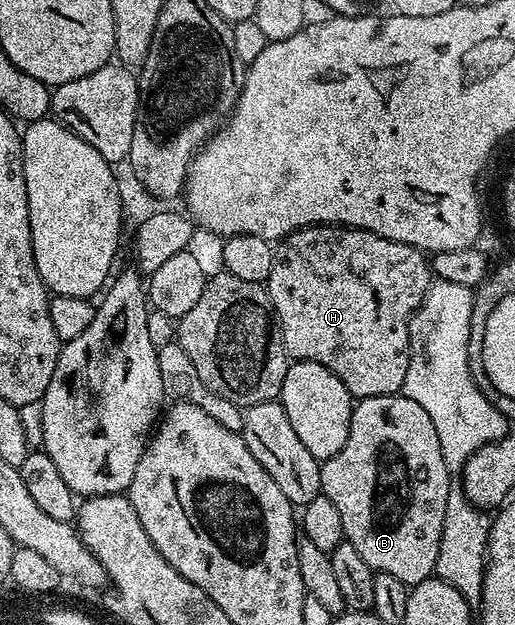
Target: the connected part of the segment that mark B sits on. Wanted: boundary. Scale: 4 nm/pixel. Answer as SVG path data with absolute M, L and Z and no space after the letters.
M395 394L393 396L377 396L376 398L364 398L358 400L354 406L354 412L350 415L350 425L348 426L348 442L332 458L321 461L322 473L320 482L322 483L321 495L336 506L336 511L340 514L340 522L344 522L344 540L345 543L356 546L360 558L368 562L368 566L375 574L383 572L392 574L392 578L400 578L407 586L413 586L431 579L434 576L434 567L436 566L436 554L440 554L440 538L444 530L444 510L448 506L448 494L452 487L452 473L444 462L444 454L440 450L440 438L436 438L436 426L432 426L432 418L423 408L412 402L404 394Z

